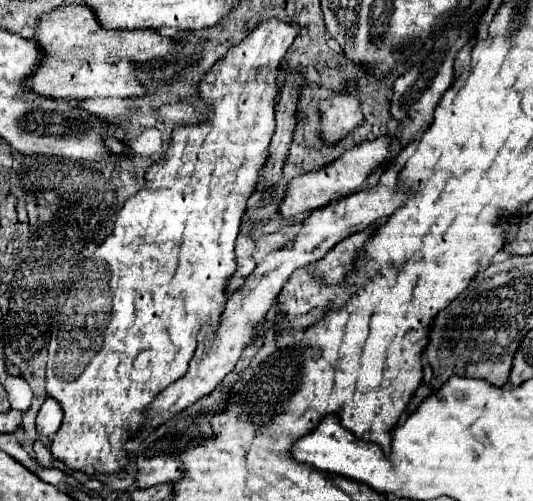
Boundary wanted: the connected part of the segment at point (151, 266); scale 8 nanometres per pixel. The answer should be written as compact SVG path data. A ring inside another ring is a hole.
M275 18L259 24L243 42L239 42L237 46L233 46L225 58L217 60L215 66L207 72L207 76L203 78L203 82L199 84L199 92L201 96L207 100L207 104L213 106L215 110L215 120L203 122L203 124L189 124L189 126L175 126L173 128L173 136L167 148L167 156L163 156L157 164L153 164L147 170L145 176L145 188L139 190L135 196L131 196L123 208L117 214L115 220L115 228L111 232L111 236L105 238L105 242L97 248L95 256L89 258L83 264L81 270L81 278L77 278L69 290L69 298L59 314L59 322L57 322L57 330L53 330L51 342L49 342L49 360L47 360L47 396L55 398L61 408L63 408L63 424L59 428L59 432L53 438L51 444L51 454L53 458L65 462L65 466L69 470L79 470L87 476L93 474L115 474L119 470L123 470L129 464L129 452L125 450L125 444L129 440L133 440L139 432L139 428L147 422L145 410L151 406L151 402L177 378L181 378L187 372L189 360L195 354L197 348L197 334L203 326L217 326L219 324L219 316L223 312L225 306L225 284L227 278L235 272L237 262L235 262L235 238L239 234L239 226L241 226L241 216L245 212L245 204L247 198L255 192L255 184L259 178L259 168L263 166L263 162L267 160L269 154L269 142L271 136L275 132L275 98L277 98L277 68L281 64L281 58L285 56L287 48L291 46L291 42L295 40L299 28L295 24L285 24L279 22Z

